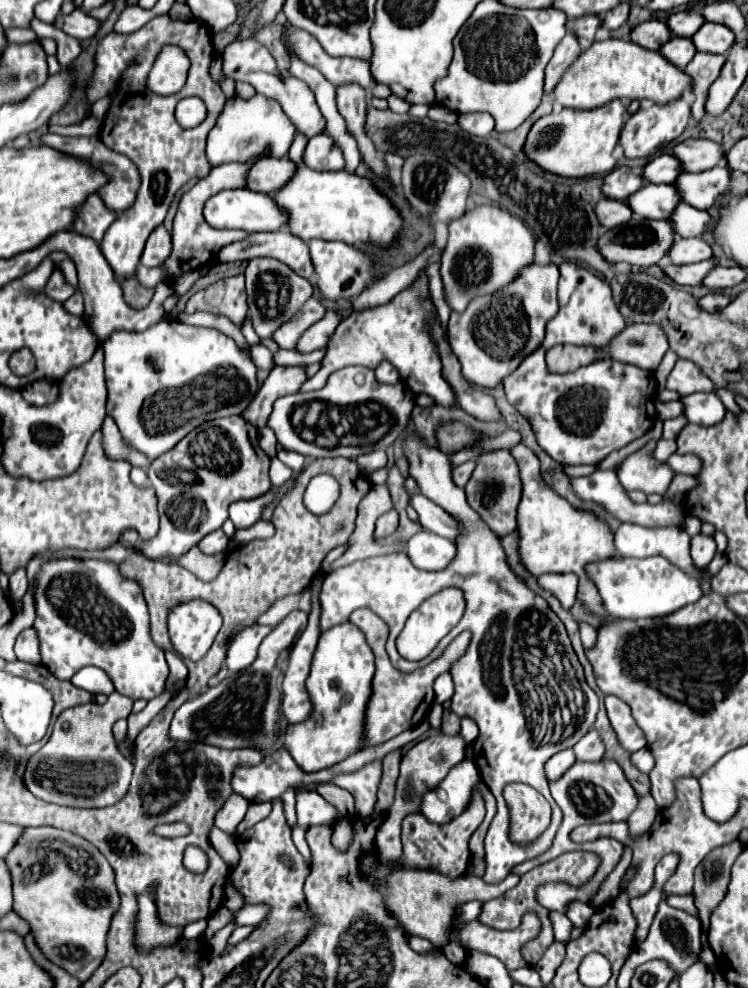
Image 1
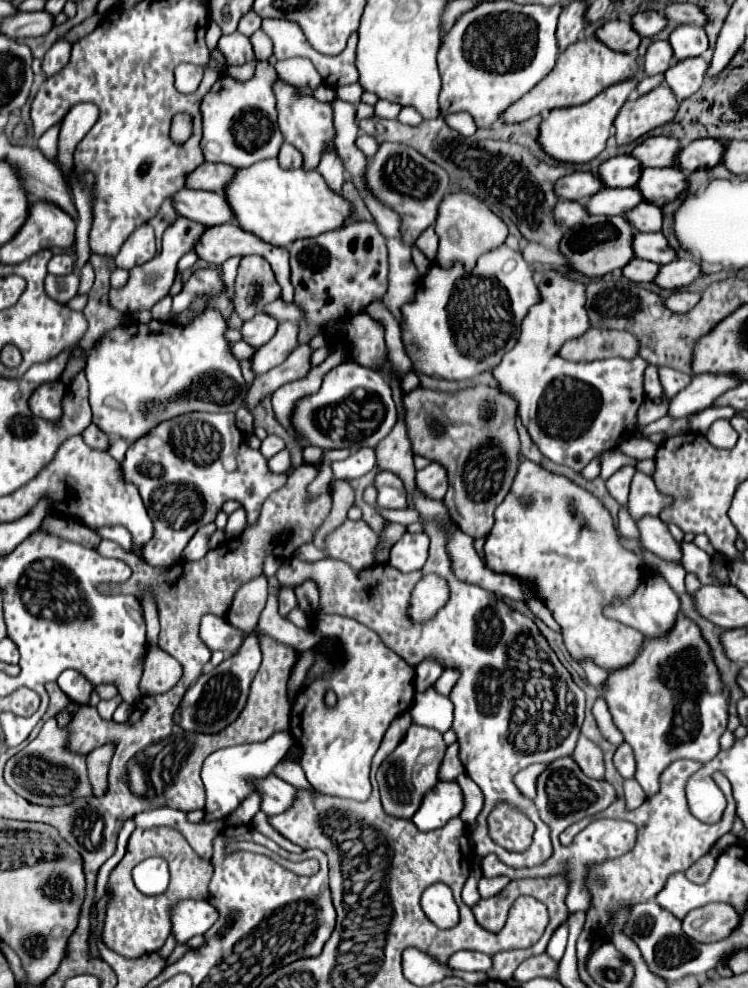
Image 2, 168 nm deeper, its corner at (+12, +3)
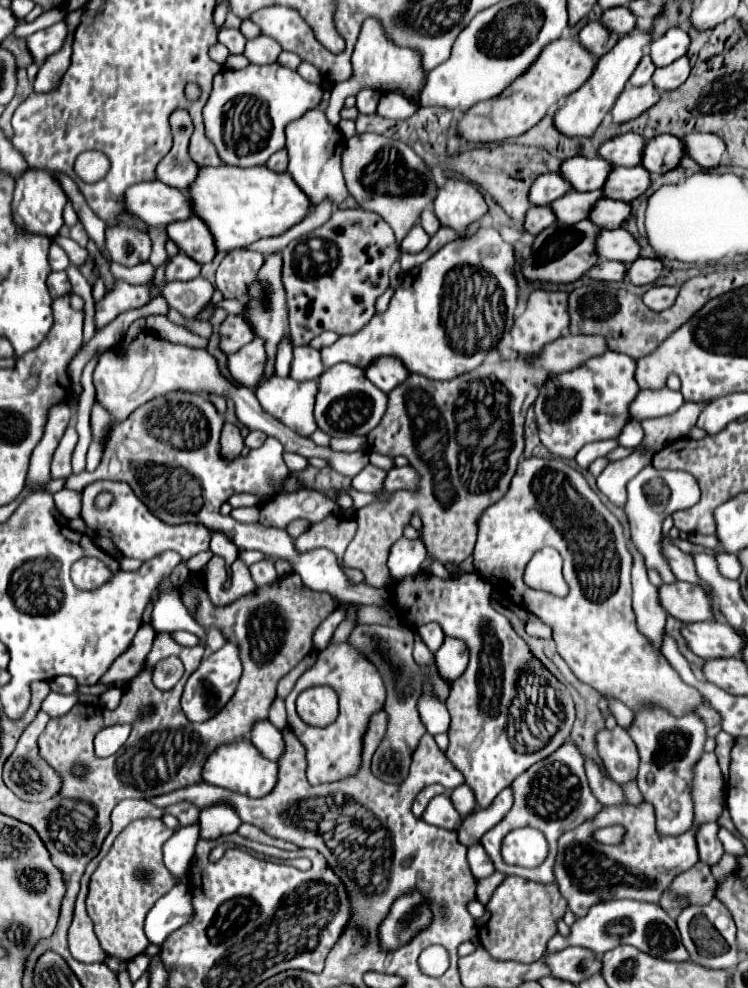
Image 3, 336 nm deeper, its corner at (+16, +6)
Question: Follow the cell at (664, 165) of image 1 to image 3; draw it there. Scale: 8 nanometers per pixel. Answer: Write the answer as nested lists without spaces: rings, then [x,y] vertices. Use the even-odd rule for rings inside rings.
[[[602,156],[594,158],[572,158],[562,162],[562,176],[570,180],[572,188],[578,192],[590,192],[604,188],[604,182],[608,180],[612,172],[612,164],[604,160]]]

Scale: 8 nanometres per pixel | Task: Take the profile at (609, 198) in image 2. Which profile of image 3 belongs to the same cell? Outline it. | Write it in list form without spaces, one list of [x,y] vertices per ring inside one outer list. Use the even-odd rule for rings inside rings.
[[[572,190],[572,192],[568,192],[568,196],[562,196],[560,200],[554,200],[552,210],[556,212],[558,222],[576,224],[576,222],[588,218],[594,204],[602,198],[604,198],[602,190],[594,190],[594,192],[576,192],[576,190]]]

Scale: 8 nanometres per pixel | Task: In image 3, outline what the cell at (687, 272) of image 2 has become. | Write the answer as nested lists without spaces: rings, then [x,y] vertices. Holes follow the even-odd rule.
[[[640,258],[628,266],[628,280],[636,286],[654,284],[664,270],[666,266],[660,258]]]

